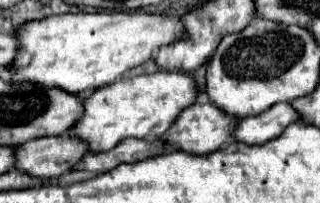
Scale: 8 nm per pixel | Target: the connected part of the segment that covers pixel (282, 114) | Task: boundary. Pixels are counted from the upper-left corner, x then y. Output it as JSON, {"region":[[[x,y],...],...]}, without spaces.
{"region":[[[275,104],[269,110],[265,110],[263,114],[239,120],[233,130],[233,138],[235,138],[235,142],[263,144],[263,142],[269,142],[271,138],[277,138],[297,118],[299,116],[291,106]]]}

